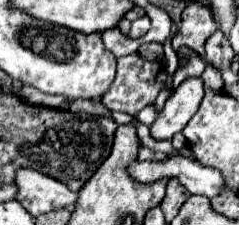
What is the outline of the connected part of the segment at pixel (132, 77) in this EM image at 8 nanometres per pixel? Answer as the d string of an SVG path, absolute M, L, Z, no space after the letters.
M139 53L125 55L117 61L117 77L113 81L113 87L109 87L107 95L103 95L103 105L107 105L111 111L123 111L127 115L137 115L143 107L151 105L155 97L159 95L161 87L169 81L171 77L165 73L163 63L159 61L145 61L139 57Z

